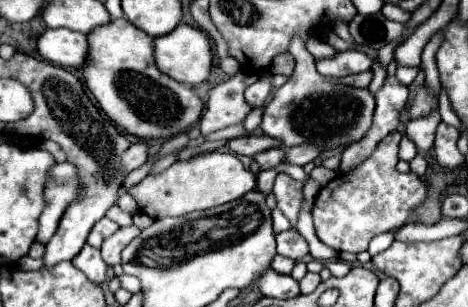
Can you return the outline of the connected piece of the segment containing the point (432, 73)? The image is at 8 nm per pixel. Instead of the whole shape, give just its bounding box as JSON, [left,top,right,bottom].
[420,33,442,93]

